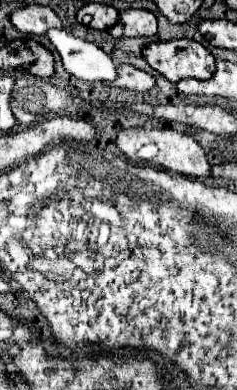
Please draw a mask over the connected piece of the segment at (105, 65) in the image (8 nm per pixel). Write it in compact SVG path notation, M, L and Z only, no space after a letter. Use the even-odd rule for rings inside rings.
M50 29L46 33L50 43L62 57L64 69L84 81L106 81L112 83L116 79L116 65L114 61L94 43L72 37L64 29Z

